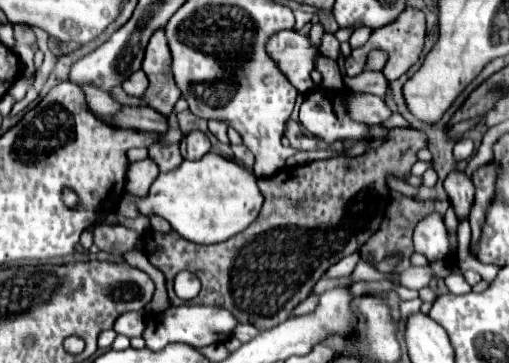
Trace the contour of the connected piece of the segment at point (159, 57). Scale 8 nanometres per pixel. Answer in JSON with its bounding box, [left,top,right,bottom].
[142,30,180,118]

